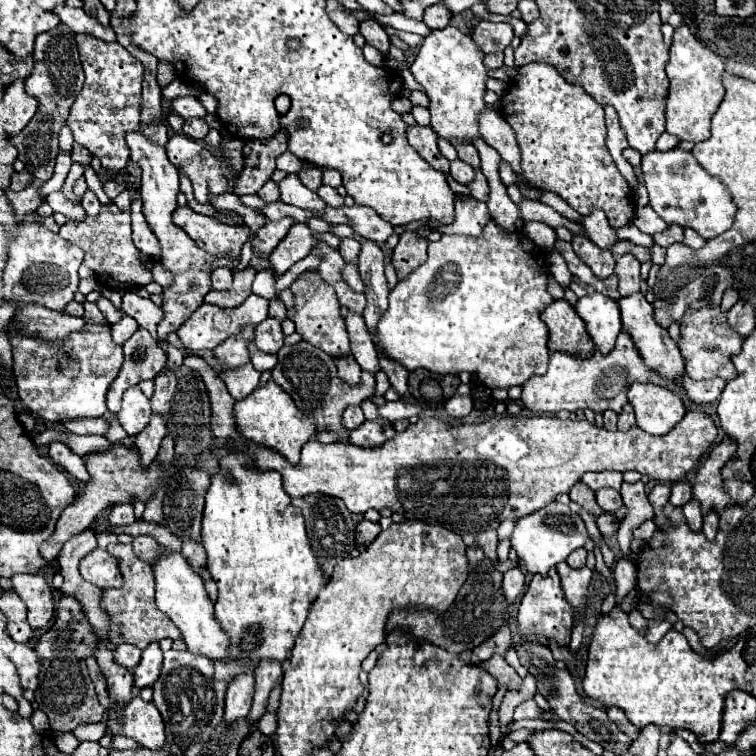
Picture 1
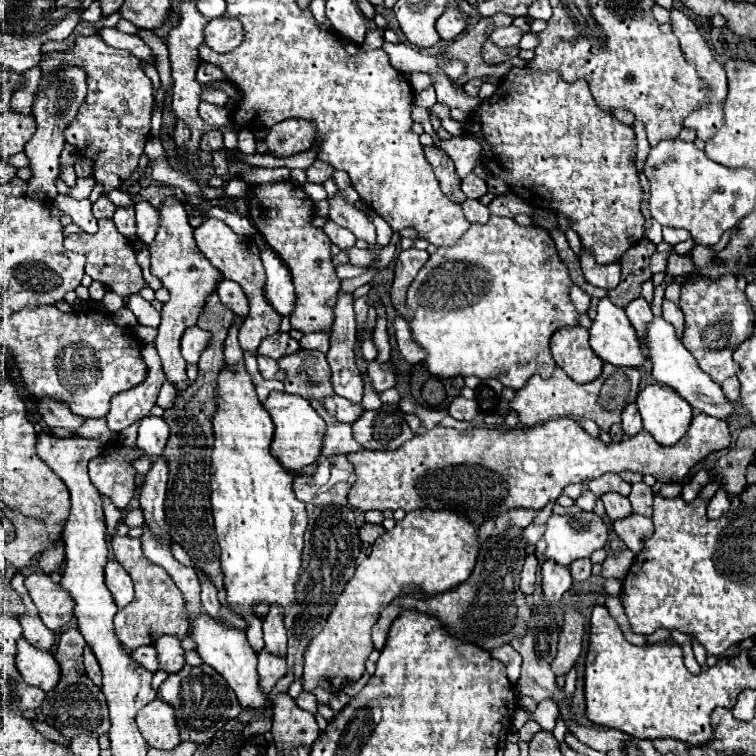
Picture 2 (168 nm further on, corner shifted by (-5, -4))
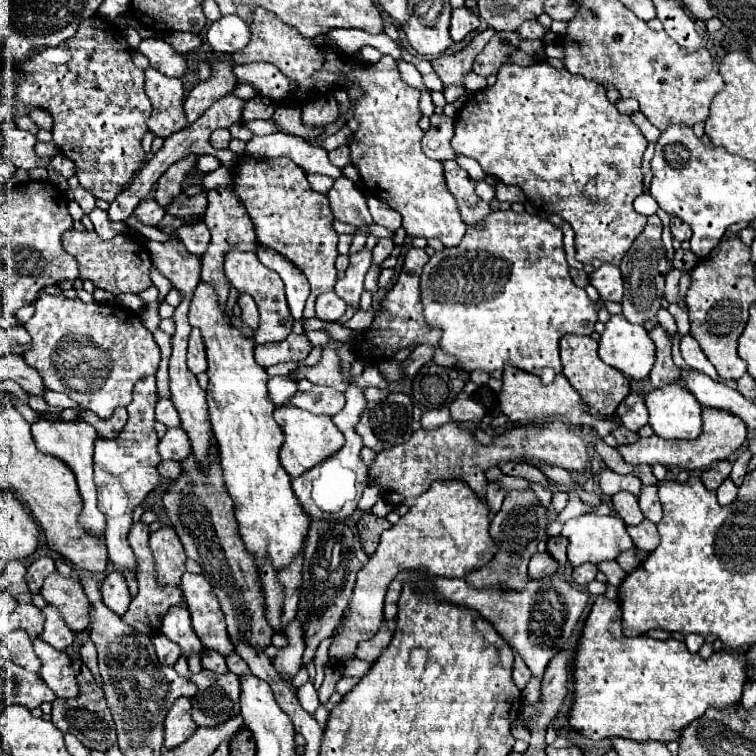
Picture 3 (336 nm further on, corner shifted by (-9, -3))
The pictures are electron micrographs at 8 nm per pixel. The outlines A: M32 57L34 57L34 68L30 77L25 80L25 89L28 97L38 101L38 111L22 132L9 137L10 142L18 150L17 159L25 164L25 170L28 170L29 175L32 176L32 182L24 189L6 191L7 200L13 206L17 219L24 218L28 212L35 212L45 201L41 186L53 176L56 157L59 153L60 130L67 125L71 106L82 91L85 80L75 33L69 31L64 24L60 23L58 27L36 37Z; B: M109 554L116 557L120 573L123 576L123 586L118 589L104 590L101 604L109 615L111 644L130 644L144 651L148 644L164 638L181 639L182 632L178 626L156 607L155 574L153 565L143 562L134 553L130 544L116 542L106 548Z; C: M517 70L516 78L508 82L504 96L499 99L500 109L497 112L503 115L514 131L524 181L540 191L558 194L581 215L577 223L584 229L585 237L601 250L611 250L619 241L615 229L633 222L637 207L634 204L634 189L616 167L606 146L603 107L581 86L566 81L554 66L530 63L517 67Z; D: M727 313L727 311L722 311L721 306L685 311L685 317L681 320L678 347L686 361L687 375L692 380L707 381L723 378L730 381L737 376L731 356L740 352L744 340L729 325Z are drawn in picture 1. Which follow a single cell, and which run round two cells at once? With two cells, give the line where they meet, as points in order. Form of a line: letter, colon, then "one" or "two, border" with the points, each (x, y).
A: one
B: one
C: two, border (581, 216), (593, 210), (601, 210), (605, 214), (607, 221), (615, 228)
D: one

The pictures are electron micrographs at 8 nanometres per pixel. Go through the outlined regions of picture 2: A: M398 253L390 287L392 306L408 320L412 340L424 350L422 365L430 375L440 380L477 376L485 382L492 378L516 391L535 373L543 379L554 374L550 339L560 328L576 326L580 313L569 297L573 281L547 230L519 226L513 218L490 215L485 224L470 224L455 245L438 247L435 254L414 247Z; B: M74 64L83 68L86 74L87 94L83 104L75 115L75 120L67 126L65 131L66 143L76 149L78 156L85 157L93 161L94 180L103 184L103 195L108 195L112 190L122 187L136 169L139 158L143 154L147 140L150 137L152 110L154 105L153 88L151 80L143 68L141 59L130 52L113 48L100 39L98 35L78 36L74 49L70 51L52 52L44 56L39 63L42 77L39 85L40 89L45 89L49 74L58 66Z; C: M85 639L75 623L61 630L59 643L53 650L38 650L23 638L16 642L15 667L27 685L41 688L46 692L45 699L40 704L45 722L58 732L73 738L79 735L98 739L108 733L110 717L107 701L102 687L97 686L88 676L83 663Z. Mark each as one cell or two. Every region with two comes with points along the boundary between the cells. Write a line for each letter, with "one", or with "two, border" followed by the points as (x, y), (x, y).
A: two, border (429, 255), (406, 290), (405, 305), (409, 314), (408, 319)
B: one
C: two, border (53, 650), (52, 656), (59, 666), (59, 676), (53, 687), (46, 692)

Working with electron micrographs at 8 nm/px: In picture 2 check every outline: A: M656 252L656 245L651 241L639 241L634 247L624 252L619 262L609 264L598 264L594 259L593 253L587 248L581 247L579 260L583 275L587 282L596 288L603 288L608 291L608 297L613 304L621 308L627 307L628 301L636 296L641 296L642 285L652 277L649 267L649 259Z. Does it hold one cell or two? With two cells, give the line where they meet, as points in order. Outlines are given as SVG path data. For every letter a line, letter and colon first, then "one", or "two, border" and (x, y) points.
A: two, border (619, 262), (619, 281), (614, 287), (607, 290)

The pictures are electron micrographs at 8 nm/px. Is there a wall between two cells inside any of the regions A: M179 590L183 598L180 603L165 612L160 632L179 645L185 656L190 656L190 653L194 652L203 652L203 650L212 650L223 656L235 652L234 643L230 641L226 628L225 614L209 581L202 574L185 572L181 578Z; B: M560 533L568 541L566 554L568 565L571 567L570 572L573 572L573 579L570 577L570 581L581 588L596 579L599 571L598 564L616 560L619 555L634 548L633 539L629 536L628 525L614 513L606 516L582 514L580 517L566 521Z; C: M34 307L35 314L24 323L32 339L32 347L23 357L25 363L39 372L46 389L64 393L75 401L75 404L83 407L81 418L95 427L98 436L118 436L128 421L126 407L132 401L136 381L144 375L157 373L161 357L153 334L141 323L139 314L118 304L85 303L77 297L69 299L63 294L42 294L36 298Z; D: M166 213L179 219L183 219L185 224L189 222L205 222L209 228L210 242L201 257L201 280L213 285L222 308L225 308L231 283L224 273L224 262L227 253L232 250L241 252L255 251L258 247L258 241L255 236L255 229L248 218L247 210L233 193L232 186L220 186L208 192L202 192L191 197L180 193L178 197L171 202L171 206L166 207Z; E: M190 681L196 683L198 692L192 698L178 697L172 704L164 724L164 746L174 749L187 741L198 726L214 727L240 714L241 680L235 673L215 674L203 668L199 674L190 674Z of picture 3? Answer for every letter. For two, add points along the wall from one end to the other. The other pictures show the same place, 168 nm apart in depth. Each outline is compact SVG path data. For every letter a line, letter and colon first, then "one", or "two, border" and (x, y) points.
A: two, border (183, 597), (191, 626), (204, 649)
B: two, border (597, 565), (593, 562), (583, 562), (571, 568)
C: two, border (125, 408), (119, 406), (108, 418), (102, 418), (92, 410), (84, 410)
D: two, border (207, 192), (207, 203), (202, 220)
E: two, border (192, 698), (190, 715), (198, 725)

